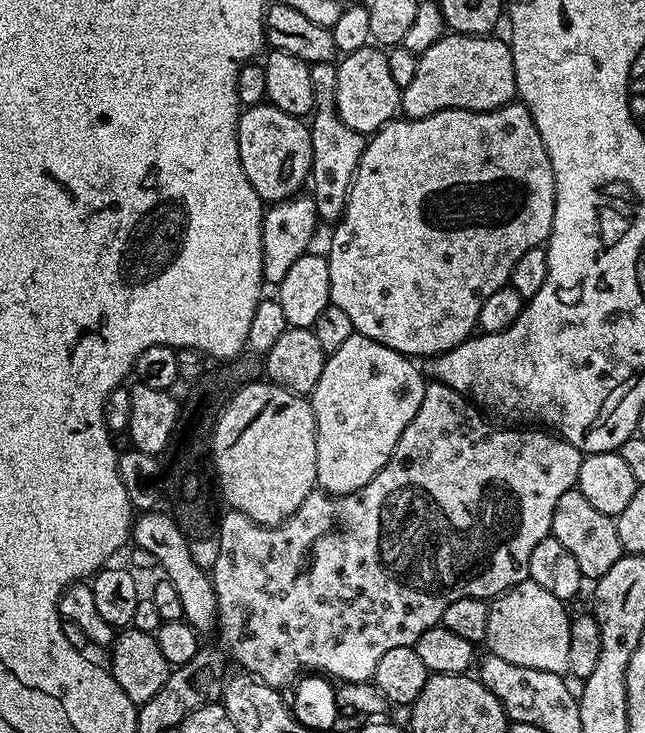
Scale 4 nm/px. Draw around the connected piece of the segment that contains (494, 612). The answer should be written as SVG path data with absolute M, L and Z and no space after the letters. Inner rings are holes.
M526 579L515 584L507 592L501 592L491 601L488 610L488 634L486 644L490 652L498 658L506 658L506 662L514 662L514 666L530 666L530 670L546 670L547 672L568 672L570 662L570 612L567 612L565 601L554 598L550 590L542 590L534 581Z

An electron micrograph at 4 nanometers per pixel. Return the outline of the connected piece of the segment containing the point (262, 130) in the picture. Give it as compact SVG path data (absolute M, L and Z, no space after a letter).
M267 102L245 107L240 114L235 140L242 158L242 170L250 178L250 186L265 202L291 200L309 183L312 143L309 125L301 117L291 116Z

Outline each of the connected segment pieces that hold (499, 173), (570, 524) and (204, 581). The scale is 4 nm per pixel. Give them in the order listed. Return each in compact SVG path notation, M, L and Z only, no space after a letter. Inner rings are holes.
M513 102L489 112L447 108L417 120L393 118L377 132L371 133L370 139L365 143L358 170L352 179L352 189L348 191L344 213L335 221L332 245L326 249L330 266L330 302L339 306L350 317L352 327L359 335L393 348L403 356L435 358L441 352L449 352L473 335L482 302L486 302L486 298L490 298L494 290L505 287L511 281L514 262L518 262L518 258L522 258L526 250L534 250L547 241L552 232L555 201L554 170L550 166L546 146L542 146L542 134L538 134L538 126L534 126L534 118L530 118L530 110L526 105Z
M577 487L566 490L566 494L558 498L550 534L558 538L558 542L562 542L566 550L570 550L570 554L578 562L578 570L582 570L585 581L588 582L600 580L602 574L606 574L606 570L610 570L610 566L614 566L614 562L618 562L622 555L615 519L602 514L602 510L597 510L595 506L590 506L590 502L586 502Z
M153 510L150 512L140 512L132 521L132 530L130 533L131 543L141 547L152 553L156 559L157 565L162 569L163 575L172 581L174 590L178 590L178 598L182 598L182 610L184 611L184 619L196 629L197 633L205 634L217 627L216 622L216 595L214 594L214 586L212 585L212 577L205 569L200 568L191 556L189 548L189 537L184 535L184 532L179 528L167 511Z

